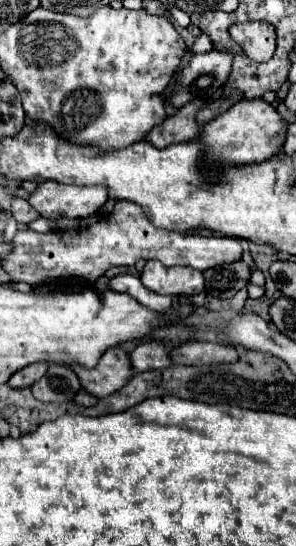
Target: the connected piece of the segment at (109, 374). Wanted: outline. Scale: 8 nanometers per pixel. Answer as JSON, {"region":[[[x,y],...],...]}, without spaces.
{"region":[[[110,348],[92,370],[86,370],[78,364],[72,366],[72,370],[78,374],[80,384],[96,398],[104,398],[120,390],[122,384],[126,384],[132,376],[130,356],[122,348]]]}

